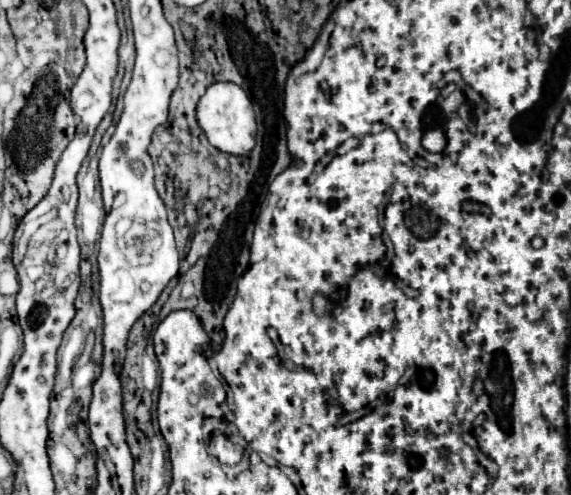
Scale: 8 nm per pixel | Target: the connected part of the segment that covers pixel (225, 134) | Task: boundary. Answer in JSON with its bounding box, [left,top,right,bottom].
[198,83,256,157]

